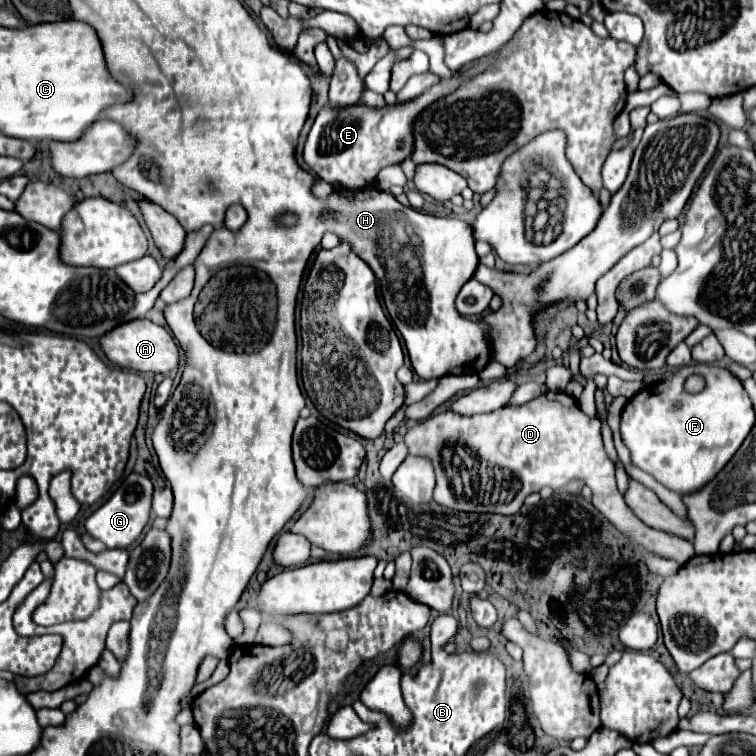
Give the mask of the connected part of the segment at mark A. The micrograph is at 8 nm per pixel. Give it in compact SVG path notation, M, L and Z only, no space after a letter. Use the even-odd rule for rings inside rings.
M148 318L132 320L128 324L120 324L120 328L112 328L108 336L100 338L100 348L112 364L134 372L152 372L152 374L168 374L170 370L176 370L180 356L180 348L170 336L170 332L150 322Z

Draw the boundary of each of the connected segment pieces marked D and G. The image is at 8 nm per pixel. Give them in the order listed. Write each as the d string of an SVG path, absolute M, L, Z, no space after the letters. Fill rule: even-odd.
M546 392L522 406L506 406L496 412L476 414L476 416L460 416L454 412L438 412L432 414L428 420L412 426L404 436L410 454L428 456L436 470L436 488L434 488L434 502L442 504L452 510L460 512L484 512L484 514L502 514L512 516L516 514L524 498L532 492L540 492L544 486L558 490L572 480L584 482L592 494L592 504L632 542L636 542L646 552L656 552L658 556L666 556L668 560L676 560L678 564L686 564L694 556L694 546L688 540L672 536L668 532L654 530L640 522L632 510L624 504L616 488L616 468L614 462L606 456L602 446L600 434L600 420L586 416L576 400L564 392Z
M130 474L122 482L122 486L112 494L112 498L86 520L86 524L84 524L86 532L90 536L102 540L108 548L126 548L142 534L142 530L150 518L150 506L152 506L152 482L146 476ZM132 498L140 498L140 504L132 502Z

